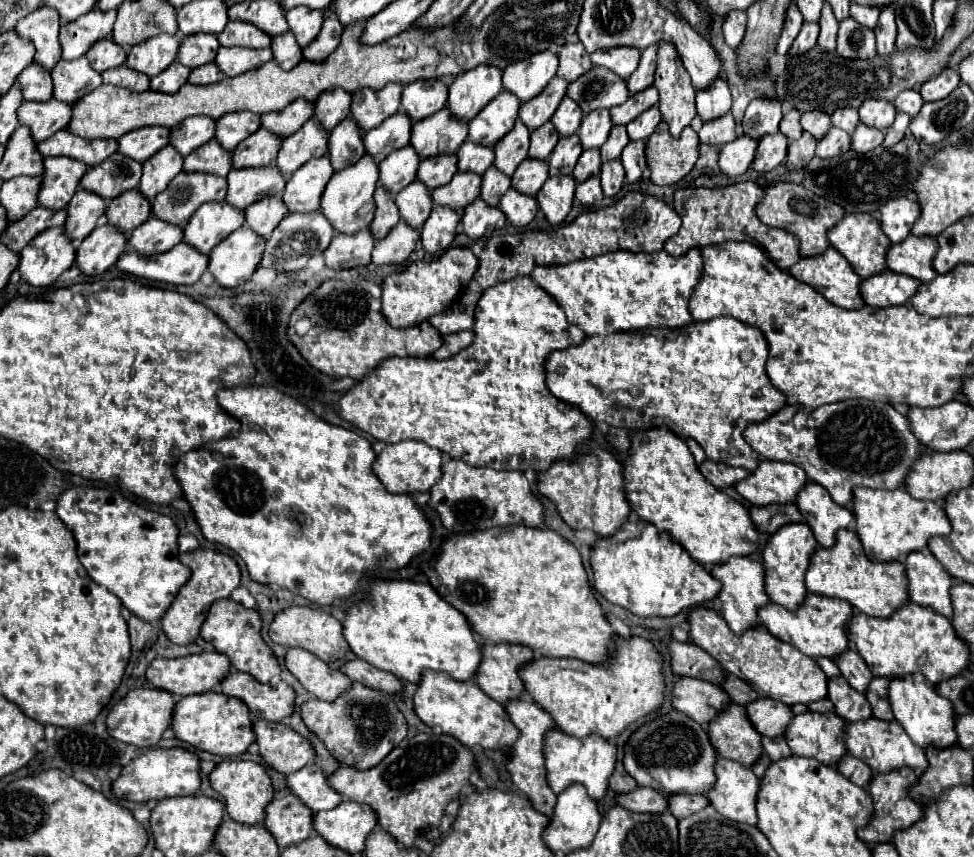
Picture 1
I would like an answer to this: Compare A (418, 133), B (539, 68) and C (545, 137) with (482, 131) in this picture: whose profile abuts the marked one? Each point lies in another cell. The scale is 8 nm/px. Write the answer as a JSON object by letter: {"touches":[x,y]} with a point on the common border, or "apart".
{"A":{"touches":[468,130]},"B":{"touches":[513,93]},"C":"apart"}

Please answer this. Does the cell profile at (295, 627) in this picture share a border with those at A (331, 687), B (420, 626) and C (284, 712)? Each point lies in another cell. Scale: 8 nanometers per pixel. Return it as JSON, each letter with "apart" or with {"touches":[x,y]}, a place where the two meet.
{"A":{"touches":[314,655]},"B":{"touches":[345,639]},"C":"apart"}

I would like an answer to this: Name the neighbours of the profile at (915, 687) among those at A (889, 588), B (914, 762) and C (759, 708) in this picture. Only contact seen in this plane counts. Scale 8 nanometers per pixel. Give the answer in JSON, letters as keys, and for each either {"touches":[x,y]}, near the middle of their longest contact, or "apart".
{"A":"apart","B":{"touches":[908,735]},"C":"apart"}

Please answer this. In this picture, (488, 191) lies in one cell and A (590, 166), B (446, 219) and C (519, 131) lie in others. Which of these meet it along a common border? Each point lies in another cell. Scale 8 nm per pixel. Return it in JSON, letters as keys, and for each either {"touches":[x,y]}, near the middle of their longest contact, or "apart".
{"A":"apart","B":"apart","C":{"touches":[501,170]}}

